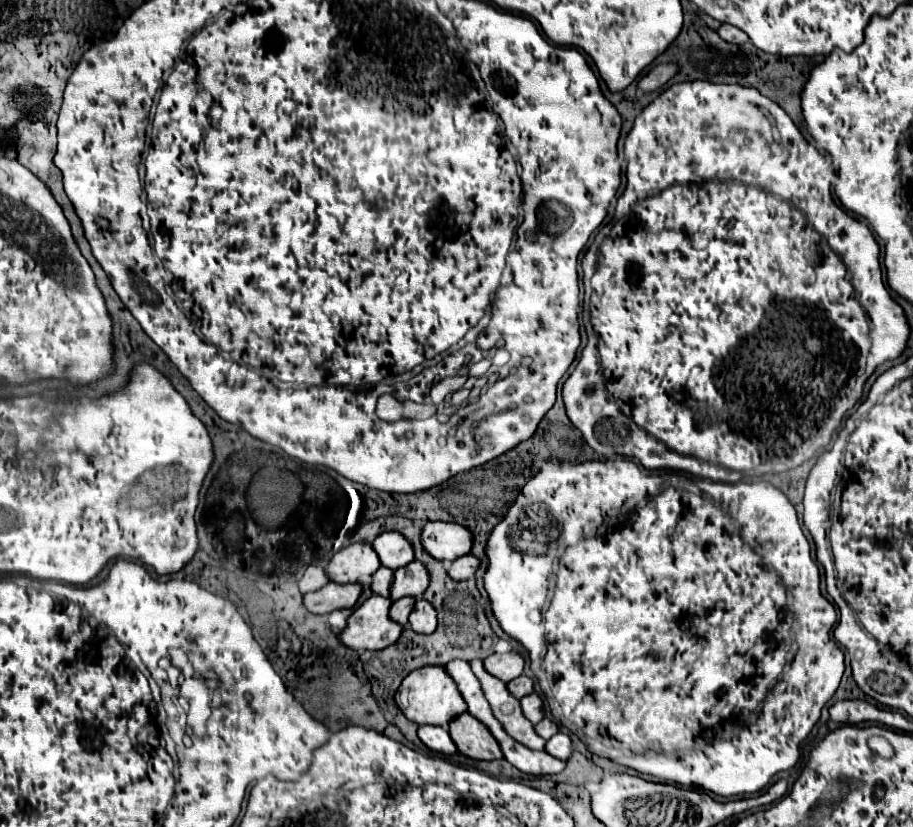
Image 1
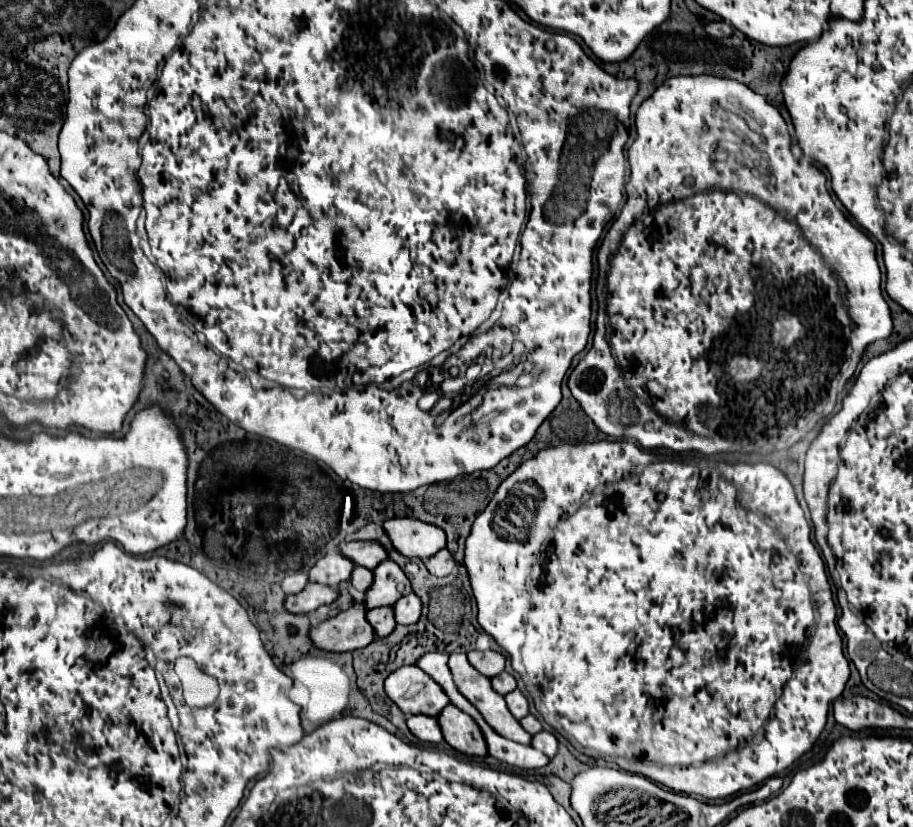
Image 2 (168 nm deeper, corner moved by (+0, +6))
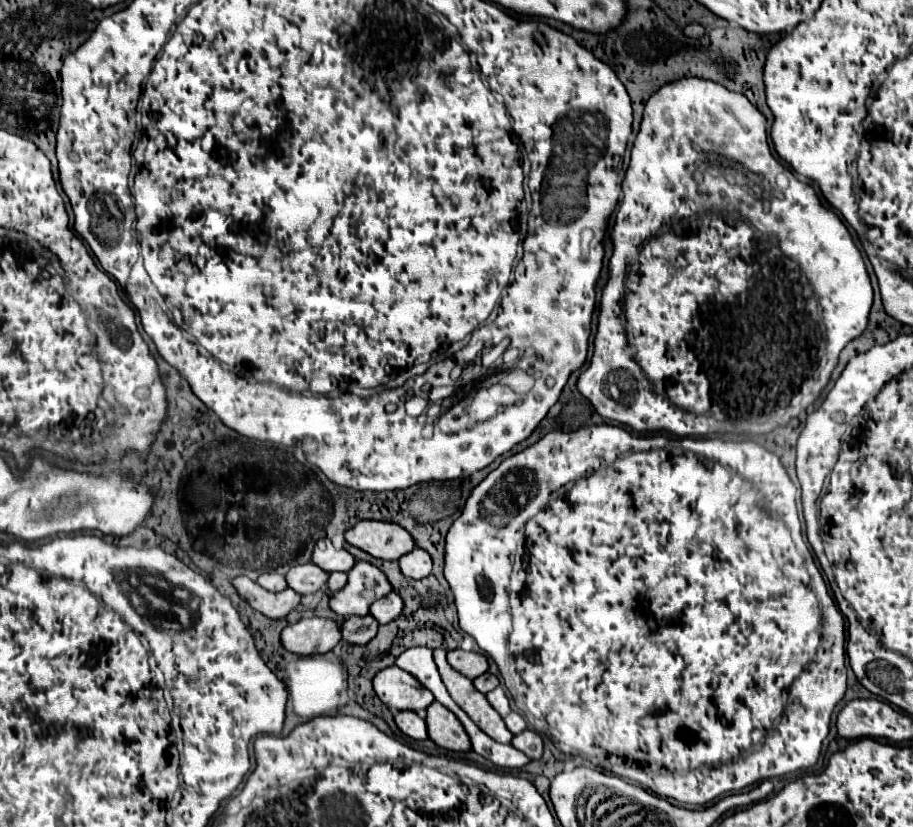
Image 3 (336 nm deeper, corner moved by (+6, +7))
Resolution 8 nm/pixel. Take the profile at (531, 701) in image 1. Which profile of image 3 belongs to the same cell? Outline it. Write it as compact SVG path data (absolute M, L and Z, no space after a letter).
M495 688L495 690L487 692L485 698L489 700L489 704L491 704L491 706L501 714L501 716L507 716L507 714L511 712L511 708L509 708L509 700L507 700L503 688Z

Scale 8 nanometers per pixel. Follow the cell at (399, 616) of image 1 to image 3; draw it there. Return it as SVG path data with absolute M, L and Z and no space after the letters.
M369 614L345 618L345 622L341 624L341 642L367 644L371 638L375 638L377 626L379 624L375 624L375 618L371 618Z

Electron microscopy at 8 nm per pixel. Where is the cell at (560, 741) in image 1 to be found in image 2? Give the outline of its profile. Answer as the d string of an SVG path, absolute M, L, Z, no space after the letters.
M541 731L541 733L533 735L531 745L533 745L535 749L543 751L543 753L545 753L547 757L551 757L551 759L557 755L557 739L555 739L555 735L549 733L549 731Z

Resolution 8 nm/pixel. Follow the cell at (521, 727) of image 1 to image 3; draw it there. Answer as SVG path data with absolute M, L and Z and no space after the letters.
M437 648L433 650L433 660L439 668L441 680L447 688L447 692L451 694L451 698L459 704L459 708L463 712L467 712L467 716L485 732L489 734L493 740L501 742L501 744L509 744L513 734L505 728L503 718L491 708L491 704L487 702L487 698L483 694L479 694L473 686L469 678L463 678L461 674L455 674L455 670L451 670L447 666L445 660L445 650Z

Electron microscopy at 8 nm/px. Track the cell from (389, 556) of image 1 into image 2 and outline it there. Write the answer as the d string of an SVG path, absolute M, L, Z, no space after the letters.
M351 541L347 545L341 545L339 551L349 559L353 559L355 565L363 565L371 569L375 569L381 561L389 559L387 549L377 541Z

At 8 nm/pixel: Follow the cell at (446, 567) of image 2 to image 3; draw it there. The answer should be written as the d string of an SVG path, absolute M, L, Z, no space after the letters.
M419 548L403 554L397 560L397 564L399 564L401 574L407 578L413 578L413 580L419 580L419 578L425 578L431 574L431 556Z

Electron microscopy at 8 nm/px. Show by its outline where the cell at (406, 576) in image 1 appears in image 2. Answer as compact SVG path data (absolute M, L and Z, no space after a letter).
M389 559L385 563L379 563L373 569L373 573L375 573L373 587L363 597L367 609L381 607L381 605L393 605L397 599L411 593L411 583L395 561Z

